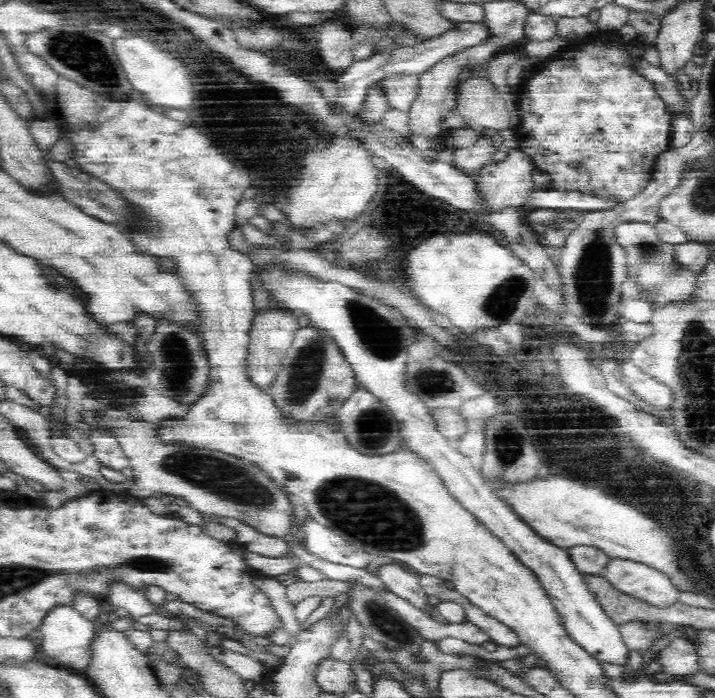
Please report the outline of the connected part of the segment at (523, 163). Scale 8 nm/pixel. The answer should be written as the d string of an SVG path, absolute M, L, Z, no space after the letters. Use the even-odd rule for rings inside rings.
M509 148L508 154L498 164L489 163L481 168L480 189L484 191L492 212L504 210L506 206L522 206L536 194L534 174L538 172L534 156L522 151L520 148Z

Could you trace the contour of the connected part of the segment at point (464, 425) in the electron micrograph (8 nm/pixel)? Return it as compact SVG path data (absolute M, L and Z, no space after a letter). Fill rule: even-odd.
M438 407L430 409L430 414L434 417L437 429L451 442L455 443L466 430L477 427L474 418L466 417L460 407Z

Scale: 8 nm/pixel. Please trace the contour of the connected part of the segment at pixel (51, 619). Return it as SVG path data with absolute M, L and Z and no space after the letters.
M60 602L60 604L50 607L25 638L30 641L34 640L34 634L38 636L38 642L46 650L48 656L84 670L90 656L89 643L94 634L93 626L91 626L91 620L86 618L71 602Z

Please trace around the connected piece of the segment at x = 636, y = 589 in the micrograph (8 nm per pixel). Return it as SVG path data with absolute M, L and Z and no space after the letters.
M610 558L605 564L604 576L623 592L659 606L668 606L679 599L679 592L672 587L670 577L644 562Z

